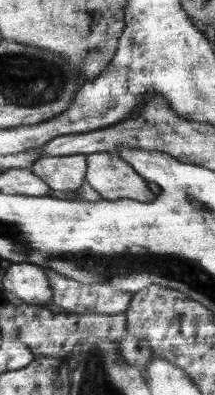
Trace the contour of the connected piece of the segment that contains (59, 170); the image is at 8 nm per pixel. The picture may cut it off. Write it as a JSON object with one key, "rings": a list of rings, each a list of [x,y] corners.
{"rings":[[[82,154],[63,157],[43,157],[29,169],[44,178],[53,190],[71,191],[82,186],[87,178],[87,157]]]}

